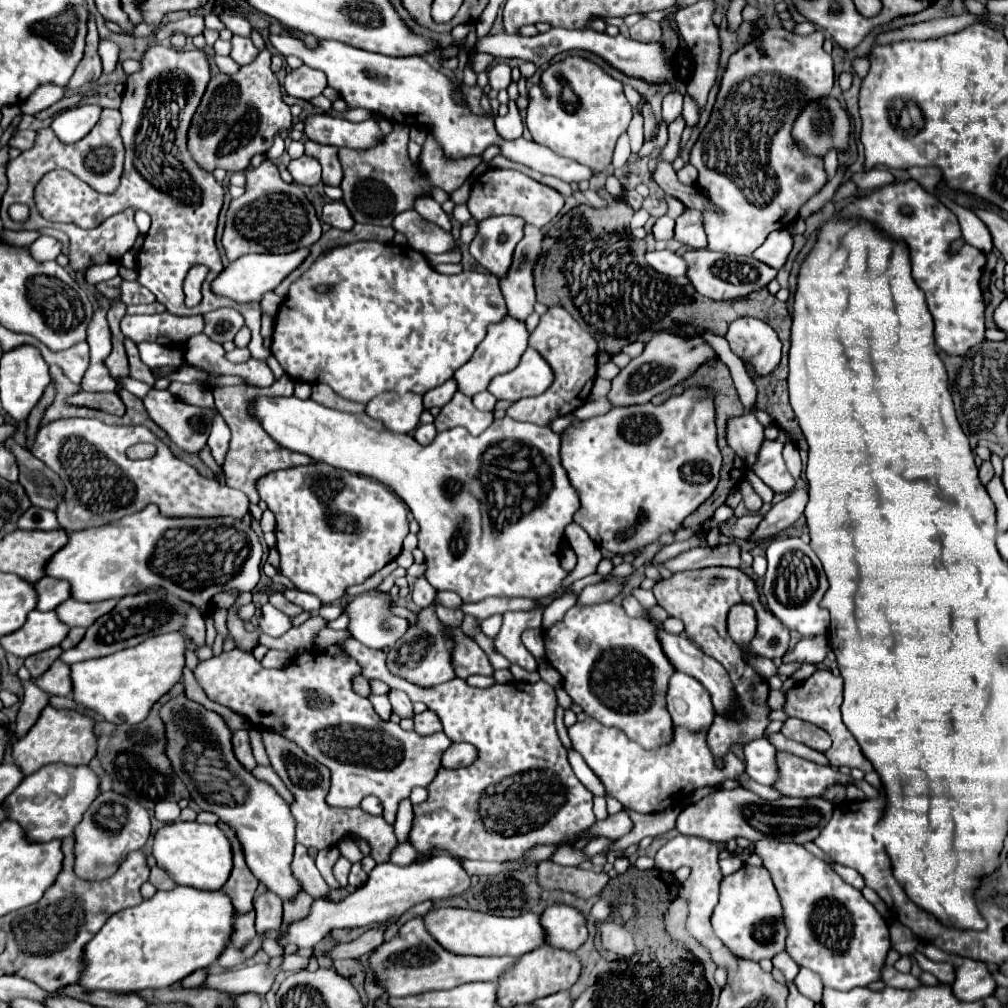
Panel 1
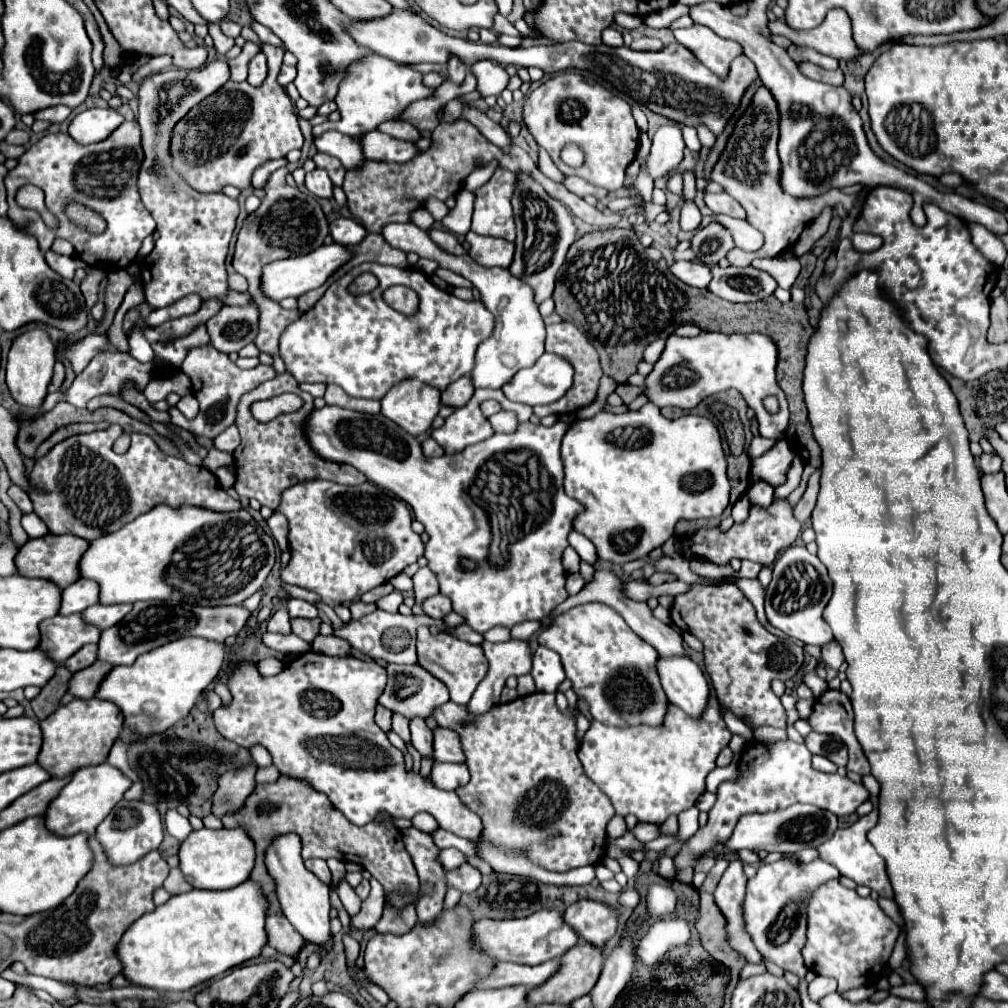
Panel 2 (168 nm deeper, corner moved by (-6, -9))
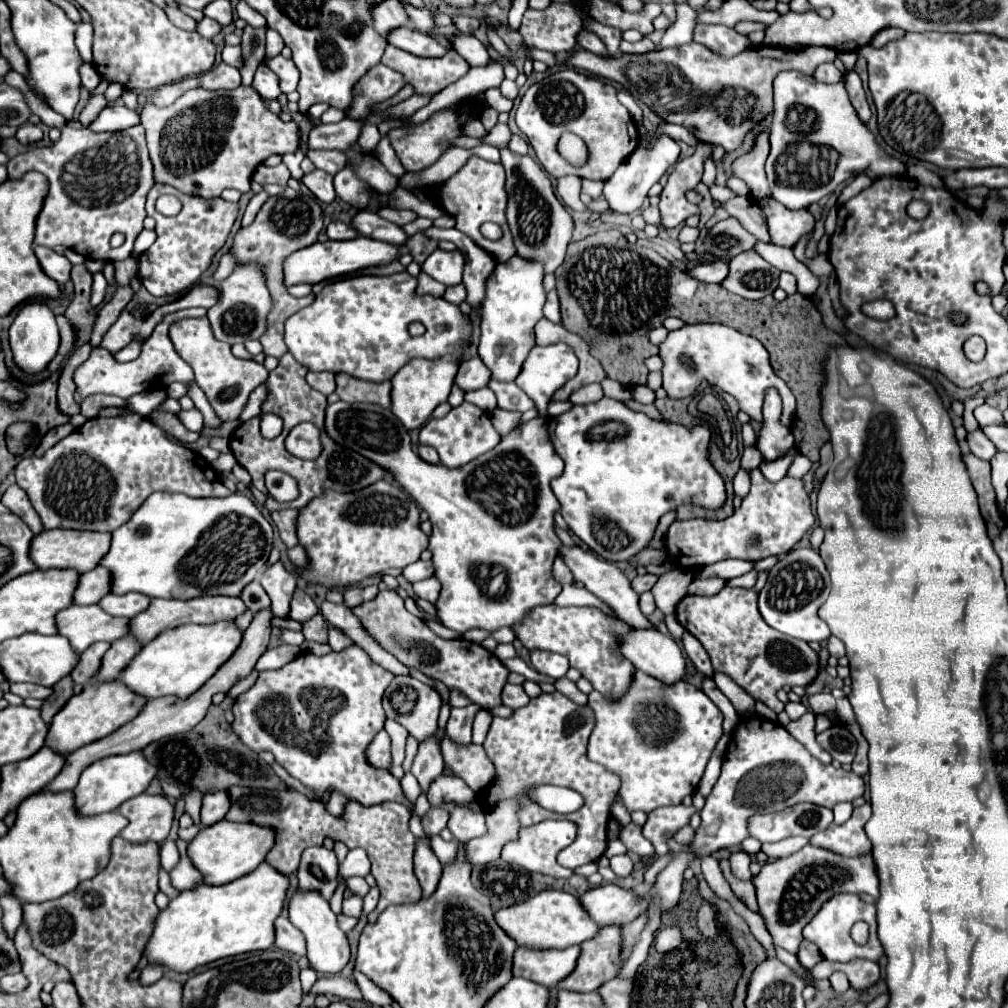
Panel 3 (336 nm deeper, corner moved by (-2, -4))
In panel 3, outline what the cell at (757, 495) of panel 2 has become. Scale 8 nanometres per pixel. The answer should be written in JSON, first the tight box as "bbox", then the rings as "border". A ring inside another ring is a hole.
{"bbox":[759,447,799,481],"border":[[[791,447],[791,449],[787,451],[787,455],[775,459],[775,461],[763,461],[763,463],[759,465],[759,469],[761,469],[761,473],[763,473],[769,481],[781,481],[781,479],[787,475],[787,471],[789,471],[789,467],[791,467],[791,463],[793,463],[793,459],[795,459],[797,453],[799,453],[799,451],[797,451],[795,447]]]}

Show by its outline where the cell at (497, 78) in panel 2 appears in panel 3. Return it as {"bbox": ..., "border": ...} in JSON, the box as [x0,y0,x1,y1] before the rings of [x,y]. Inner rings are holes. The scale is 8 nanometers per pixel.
{"bbox":[449,35,489,67],"border":[[[453,35],[449,37],[449,43],[451,43],[451,49],[455,49],[471,63],[471,67],[489,63],[487,47],[475,35]]]}

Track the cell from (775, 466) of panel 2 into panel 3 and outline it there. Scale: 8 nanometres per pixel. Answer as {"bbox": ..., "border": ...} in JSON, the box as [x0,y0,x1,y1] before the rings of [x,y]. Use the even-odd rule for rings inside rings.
{"bbox":[757,391,793,459],"border":[[[767,391],[767,399],[763,403],[763,423],[757,439],[757,449],[763,453],[763,459],[779,459],[787,449],[793,447],[793,435],[787,427],[781,425],[781,399],[775,391]]]}

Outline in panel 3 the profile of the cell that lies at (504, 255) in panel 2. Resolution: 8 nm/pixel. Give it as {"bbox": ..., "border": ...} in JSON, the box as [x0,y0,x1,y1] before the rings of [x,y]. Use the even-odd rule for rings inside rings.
{"bbox":[423,227,495,309],"border":[[[429,227],[423,231],[423,235],[435,241],[453,241],[457,245],[457,249],[465,257],[465,275],[463,275],[463,285],[467,289],[465,301],[473,309],[481,309],[481,303],[485,299],[485,283],[495,269],[495,259],[489,257],[487,251],[477,247],[467,235],[463,235],[457,229]]]}

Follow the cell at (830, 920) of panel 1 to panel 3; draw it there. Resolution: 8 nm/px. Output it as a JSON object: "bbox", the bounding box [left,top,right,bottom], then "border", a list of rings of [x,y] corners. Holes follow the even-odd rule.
{"bbox":[803,895,883,961],"border":[[[835,895],[831,897],[819,911],[819,915],[815,915],[815,919],[803,929],[803,937],[813,941],[825,959],[829,961],[851,961],[855,957],[863,957],[863,959],[871,959],[871,961],[879,961],[883,957],[883,947],[877,939],[877,921],[875,921],[875,905],[861,901],[857,895]],[[857,921],[865,921],[869,925],[869,941],[867,945],[855,945],[851,939],[851,927]]]}

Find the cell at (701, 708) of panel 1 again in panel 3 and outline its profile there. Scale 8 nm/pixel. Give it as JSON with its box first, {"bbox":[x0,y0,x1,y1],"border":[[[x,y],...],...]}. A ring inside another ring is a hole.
{"bbox":[619,629,685,683],"border":[[[631,629],[619,639],[619,651],[635,669],[653,675],[663,683],[683,679],[685,655],[677,641],[657,629]]]}

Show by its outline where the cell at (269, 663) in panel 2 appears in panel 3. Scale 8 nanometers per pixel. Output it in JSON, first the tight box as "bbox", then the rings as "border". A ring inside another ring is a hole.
{"bbox":[227,669,259,700],"border":[[[253,669],[248,677],[238,681],[227,693],[228,696],[233,698],[234,700],[241,695],[242,693],[246,692],[248,689],[252,687],[252,685],[257,680],[259,673]]]}

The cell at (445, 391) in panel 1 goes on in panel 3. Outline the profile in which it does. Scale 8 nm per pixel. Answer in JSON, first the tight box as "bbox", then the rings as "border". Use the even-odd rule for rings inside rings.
{"bbox":[455,357,491,391],"border":[[[473,357],[473,359],[461,361],[455,383],[463,391],[471,391],[471,389],[485,387],[489,383],[489,379],[491,379],[491,371],[485,367],[485,363],[479,357]]]}

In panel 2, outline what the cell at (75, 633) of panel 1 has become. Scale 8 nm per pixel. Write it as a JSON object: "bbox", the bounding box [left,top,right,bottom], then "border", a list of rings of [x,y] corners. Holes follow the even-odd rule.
{"bbox":[65,644,97,672],"border":[[[85,644],[79,652],[75,652],[65,664],[71,672],[83,670],[87,666],[91,666],[95,662],[95,652],[97,652],[97,644]]]}

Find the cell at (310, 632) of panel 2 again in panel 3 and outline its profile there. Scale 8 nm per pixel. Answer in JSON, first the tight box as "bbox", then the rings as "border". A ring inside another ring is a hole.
{"bbox":[303,613,327,643],"border":[[[317,613],[313,619],[303,623],[303,635],[307,641],[317,641],[317,643],[327,643],[327,623],[321,613]]]}

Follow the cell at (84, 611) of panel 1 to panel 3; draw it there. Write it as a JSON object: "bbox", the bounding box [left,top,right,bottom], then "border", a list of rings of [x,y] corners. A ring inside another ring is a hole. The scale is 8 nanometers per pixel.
{"bbox":[99,593,151,617],"border":[[[109,593],[107,597],[103,597],[99,601],[99,605],[111,613],[111,615],[119,615],[119,617],[135,617],[139,613],[143,613],[151,603],[149,595],[141,595],[141,593],[125,593],[125,595],[115,595]]]}

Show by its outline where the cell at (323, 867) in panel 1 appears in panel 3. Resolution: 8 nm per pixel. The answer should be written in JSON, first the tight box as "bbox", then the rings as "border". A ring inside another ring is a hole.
{"bbox":[343,897,363,917],"border":[[[359,897],[343,899],[343,913],[345,913],[345,915],[361,917],[361,909],[363,909],[363,899],[359,899]]]}

